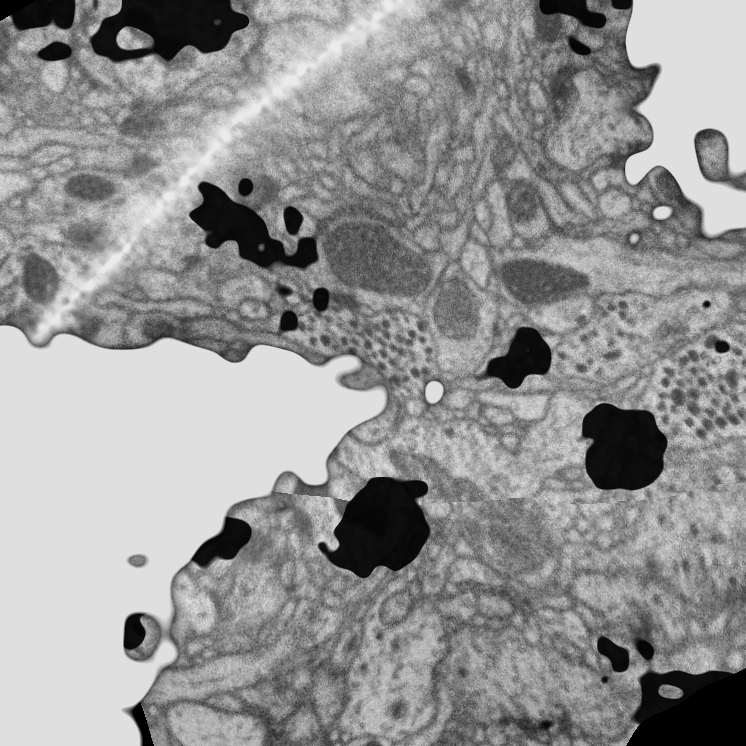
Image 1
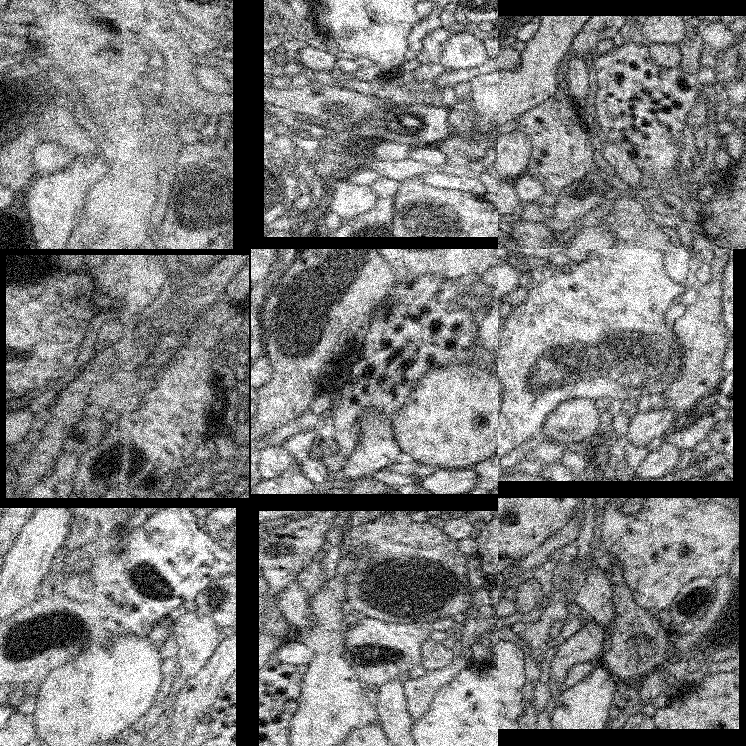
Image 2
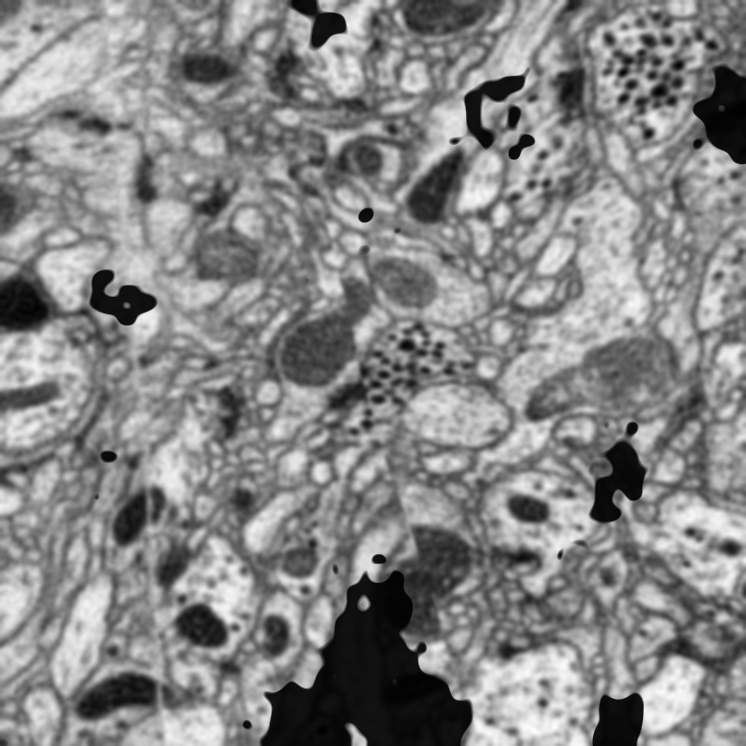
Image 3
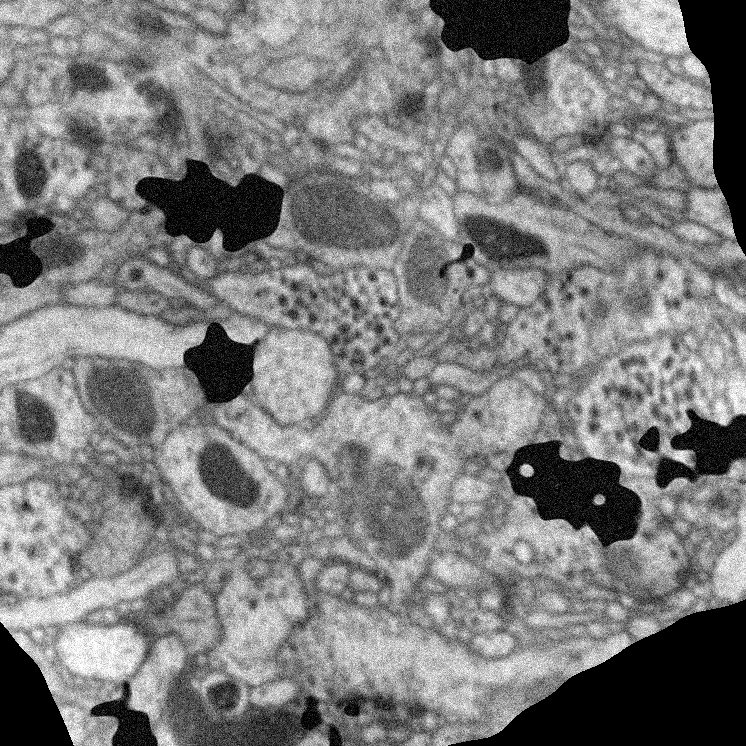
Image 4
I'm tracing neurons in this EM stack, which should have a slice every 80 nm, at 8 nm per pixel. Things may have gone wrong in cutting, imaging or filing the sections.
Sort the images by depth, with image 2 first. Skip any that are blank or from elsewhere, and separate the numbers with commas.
2, 3, 1, 4

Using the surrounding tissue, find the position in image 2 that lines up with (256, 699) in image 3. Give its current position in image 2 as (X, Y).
(191, 647)

